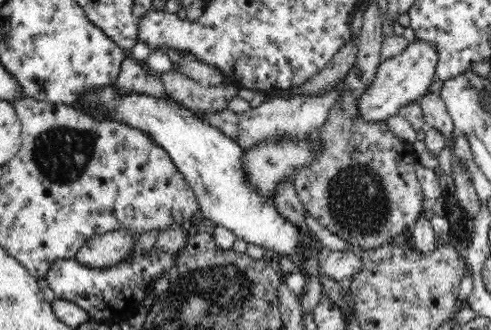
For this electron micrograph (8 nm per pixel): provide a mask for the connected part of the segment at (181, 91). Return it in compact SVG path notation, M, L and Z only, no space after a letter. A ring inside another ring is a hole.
M170 70L158 75L167 95L181 103L193 113L216 113L228 108L232 97L238 95L239 87L232 84L206 86L196 82L177 70Z

